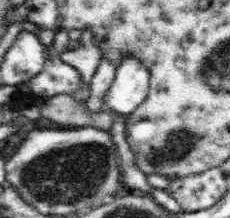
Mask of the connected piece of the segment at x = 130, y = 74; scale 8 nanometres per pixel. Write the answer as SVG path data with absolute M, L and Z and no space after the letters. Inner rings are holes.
M126 58L117 66L116 78L103 96L105 114L130 116L145 102L150 74L136 58Z

